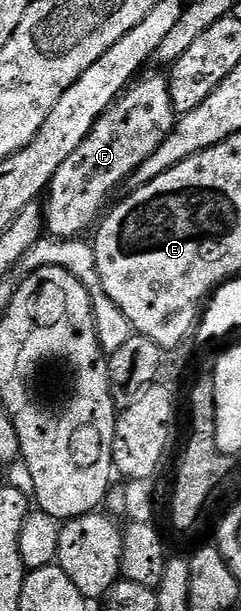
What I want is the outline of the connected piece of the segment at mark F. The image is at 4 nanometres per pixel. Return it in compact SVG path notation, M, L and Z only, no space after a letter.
M159 72L147 75L140 75L109 106L109 110L101 114L85 142L81 142L81 146L77 146L73 155L58 168L57 174L53 174L51 186L45 193L45 232L48 237L56 236L51 238L59 242L74 240L82 237L86 228L94 229L108 207L107 199L126 185L137 166L141 166L141 162L145 162L145 158L149 158L173 130L177 113L171 97L170 79Z

